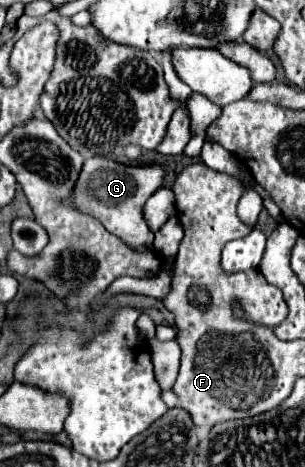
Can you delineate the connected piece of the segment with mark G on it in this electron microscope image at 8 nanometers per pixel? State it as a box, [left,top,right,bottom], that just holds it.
[73,156,165,248]

